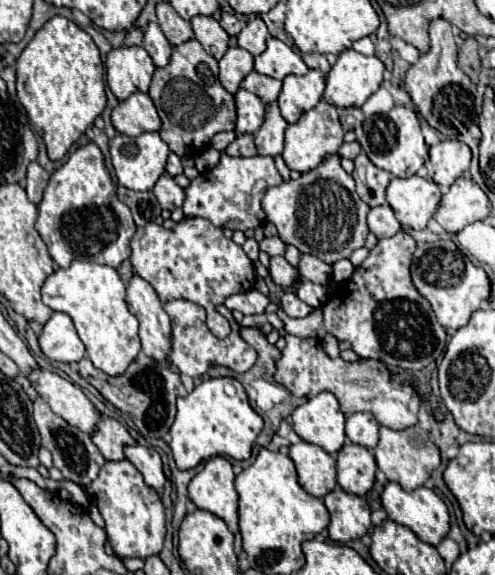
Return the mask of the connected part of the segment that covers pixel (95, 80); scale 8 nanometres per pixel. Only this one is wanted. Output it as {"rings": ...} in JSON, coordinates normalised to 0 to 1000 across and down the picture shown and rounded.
{"rings":[[[109,30],[69,61],[36,99],[32,134],[36,172],[48,183],[65,221],[89,242],[105,280],[125,277],[214,186],[202,92],[182,61],[133,30]]]}

